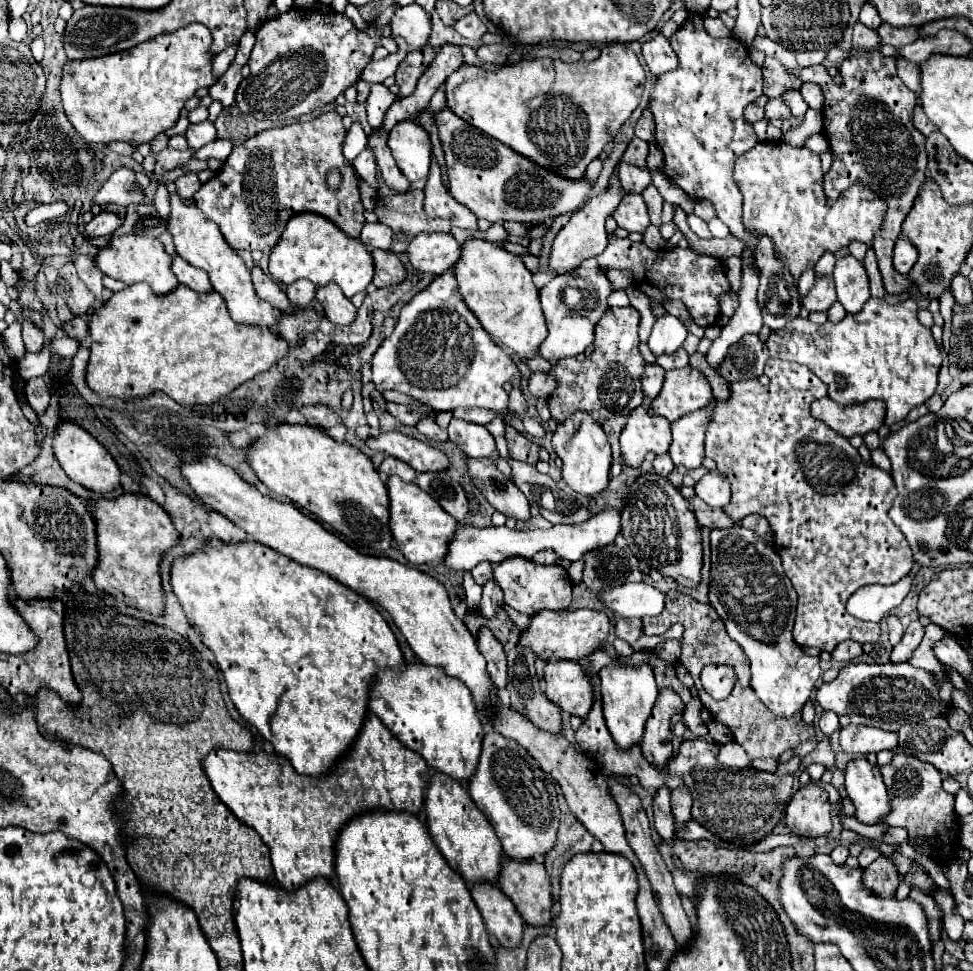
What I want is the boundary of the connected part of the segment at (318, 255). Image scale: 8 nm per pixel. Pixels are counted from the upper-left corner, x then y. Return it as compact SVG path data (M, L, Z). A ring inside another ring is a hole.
M303 212L287 222L279 244L271 252L269 272L275 280L287 286L299 278L307 278L315 286L335 282L343 290L343 294L351 298L357 292L365 292L365 288L369 286L373 278L373 260L363 242L343 236L339 228L331 224L331 220L323 220L323 216L315 216L311 212Z

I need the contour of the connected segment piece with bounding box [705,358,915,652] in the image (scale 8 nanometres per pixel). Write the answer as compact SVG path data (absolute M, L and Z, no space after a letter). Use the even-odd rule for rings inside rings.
M769 358L767 360L767 366L765 366L765 374L769 376L769 386L759 386L759 380L743 380L743 382L735 382L729 386L731 390L731 396L727 402L717 402L715 406L715 412L711 414L711 424L707 426L707 434L705 434L705 454L709 458L713 458L717 462L717 470L723 472L729 482L731 482L731 490L733 490L733 500L731 504L727 506L727 514L733 516L735 520L741 520L743 516L747 514L763 514L771 526L771 532L773 532L773 540L775 540L775 550L779 552L781 560L783 560L783 570L785 570L785 576L791 580L797 596L799 596L799 604L797 604L797 618L795 618L795 628L793 628L793 638L797 644L801 646L815 646L819 650L827 650L831 652L839 642L843 640L855 640L859 644L875 644L879 640L879 624L869 624L869 622L861 622L861 620L855 620L853 616L849 616L845 612L845 604L849 600L849 596L861 588L861 586L867 586L867 584L895 584L899 582L903 576L911 574L913 570L913 554L911 554L911 548L903 536L903 532L889 520L887 512L897 496L897 488L895 488L895 482L893 478L879 470L877 466L867 466L859 452L849 444L849 440L843 440L843 436L835 436L835 432L831 432L831 428L827 428L825 424L819 424L819 420L815 420L811 414L809 414L809 406L813 400L819 400L827 394L827 386L803 364L795 364L795 362L785 362L785 360L775 360L775 358Z

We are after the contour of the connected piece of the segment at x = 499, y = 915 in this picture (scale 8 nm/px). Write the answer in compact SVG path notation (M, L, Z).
M479 884L471 890L475 904L481 908L489 934L503 946L515 948L523 940L523 918L515 910L513 902L495 886Z

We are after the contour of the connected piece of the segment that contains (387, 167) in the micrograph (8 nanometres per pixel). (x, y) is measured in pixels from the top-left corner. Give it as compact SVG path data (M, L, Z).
M375 132L375 134L369 134L369 144L373 146L373 154L377 158L377 164L379 164L379 170L381 170L381 176L385 180L385 184L397 192L397 194L403 194L403 192L409 192L411 190L411 182L399 172L389 148L387 148L387 138L383 132Z

